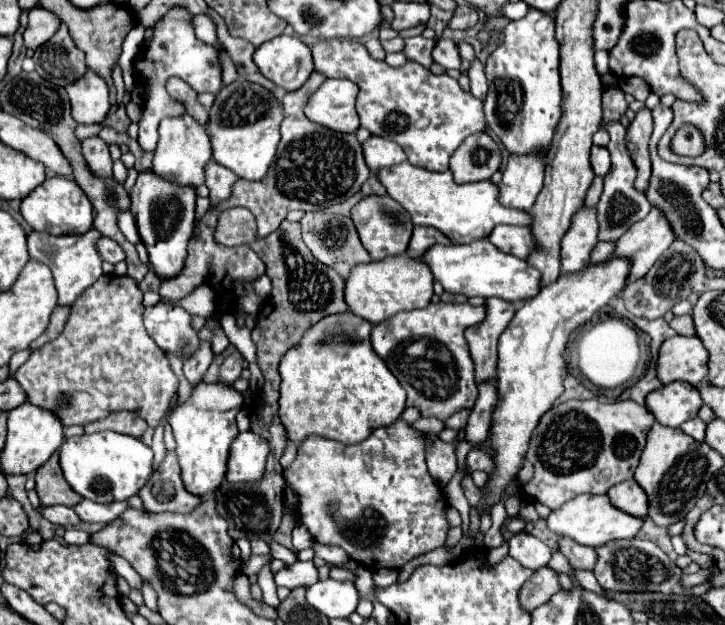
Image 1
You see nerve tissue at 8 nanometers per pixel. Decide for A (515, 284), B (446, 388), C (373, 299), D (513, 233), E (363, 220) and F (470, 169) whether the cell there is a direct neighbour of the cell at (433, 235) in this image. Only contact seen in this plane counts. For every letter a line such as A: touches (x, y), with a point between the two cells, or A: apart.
A: touches (434, 245)
B: apart
C: touches (412, 257)
D: apart
E: touches (410, 240)
F: apart

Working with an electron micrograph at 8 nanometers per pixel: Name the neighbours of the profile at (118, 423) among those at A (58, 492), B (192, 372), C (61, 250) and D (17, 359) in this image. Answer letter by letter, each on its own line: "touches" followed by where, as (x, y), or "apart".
A: apart
B: apart
C: apart
D: apart

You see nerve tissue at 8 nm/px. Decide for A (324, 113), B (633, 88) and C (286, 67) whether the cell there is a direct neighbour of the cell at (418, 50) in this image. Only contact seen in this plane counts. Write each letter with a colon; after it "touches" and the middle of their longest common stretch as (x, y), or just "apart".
A: apart
B: apart
C: apart

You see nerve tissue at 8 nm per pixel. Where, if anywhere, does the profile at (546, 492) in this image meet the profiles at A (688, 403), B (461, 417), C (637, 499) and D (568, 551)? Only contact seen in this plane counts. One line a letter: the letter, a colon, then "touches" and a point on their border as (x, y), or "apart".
A: touches (651, 412)
B: apart
C: touches (618, 483)
D: apart

